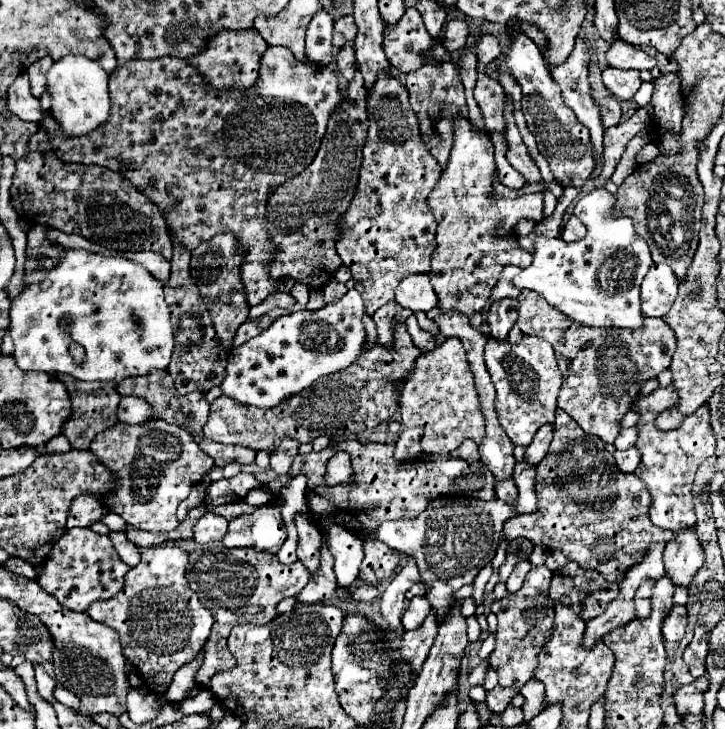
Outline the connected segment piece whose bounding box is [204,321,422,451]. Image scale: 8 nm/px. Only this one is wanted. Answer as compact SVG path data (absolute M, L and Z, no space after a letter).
M394 321L392 329L394 347L384 347L378 341L370 347L364 343L356 365L332 373L332 377L320 377L312 389L288 397L276 409L254 409L254 405L236 405L230 397L218 397L210 405L210 417L204 425L204 435L218 443L236 443L254 451L274 451L282 437L296 439L298 443L310 443L316 437L350 439L356 433L376 427L394 415L398 407L398 395L392 391L396 379L406 377L414 369L416 357L422 353L410 339L406 321Z

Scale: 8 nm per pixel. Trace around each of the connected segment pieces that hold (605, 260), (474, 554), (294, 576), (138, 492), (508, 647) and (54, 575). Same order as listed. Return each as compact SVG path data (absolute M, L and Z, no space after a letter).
M594 189L584 195L576 203L574 215L586 225L586 237L567 243L561 238L534 235L534 261L514 277L514 283L522 289L540 293L550 305L578 323L592 327L642 327L640 283L652 267L650 247L634 231L630 217L616 217L614 213L614 193Z
M526 461L515 464L513 478L518 491L516 505L508 505L500 499L476 501L470 497L436 497L436 501L428 501L424 513L382 523L380 529L368 537L376 537L376 541L382 541L392 549L414 555L420 577L426 583L426 597L432 605L432 611L442 621L448 615L448 609L454 605L454 593L462 585L472 583L478 571L494 559L496 547L502 539L504 521L508 517L532 513L536 509L534 475L534 467Z
M224 545L198 547L190 553L190 563L186 565L186 579L190 589L200 597L200 601L210 609L214 617L214 629L206 643L206 657L196 677L212 677L222 669L232 669L236 665L232 653L226 647L226 639L236 625L256 623L266 625L276 617L276 603L294 597L306 585L306 569L300 561L292 565L282 565L278 555L260 553L256 549L228 549Z
M152 419L142 425L122 425L116 423L114 427L106 429L100 433L92 445L90 451L106 465L112 475L114 475L114 489L104 493L104 503L110 511L118 513L126 523L140 531L150 531L150 533L168 533L178 527L176 519L176 507L188 497L190 489L194 483L200 481L202 473L208 471L214 465L214 459L206 455L200 445L196 445L194 437L176 425L166 423L164 419Z
M546 565L532 567L518 593L506 595L504 599L492 603L492 611L498 613L498 631L496 631L496 647L488 657L488 665L498 673L500 687L522 689L526 681L532 679L532 671L536 667L536 655L544 647L548 635L552 633L554 603L548 601L550 579L552 571Z
M74 527L68 529L56 545L52 545L52 553L48 555L46 569L38 577L38 583L64 607L84 613L88 605L114 597L124 587L124 575L130 569L132 567L118 557L108 535L96 535L90 529Z

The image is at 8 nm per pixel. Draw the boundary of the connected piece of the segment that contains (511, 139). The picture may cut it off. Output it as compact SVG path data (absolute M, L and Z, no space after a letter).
M506 93L506 111L504 117L506 119L506 138L509 148L507 151L507 159L509 163L522 174L526 182L538 183L541 180L541 174L537 165L533 162L527 152L519 130L516 126L513 116L513 104L510 93Z

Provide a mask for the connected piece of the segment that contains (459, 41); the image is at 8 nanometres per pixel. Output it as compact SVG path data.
M452 19L452 21L448 21L446 27L444 27L444 35L442 35L440 43L442 43L450 53L454 53L454 51L462 49L468 33L470 33L470 25L468 25L464 19Z

